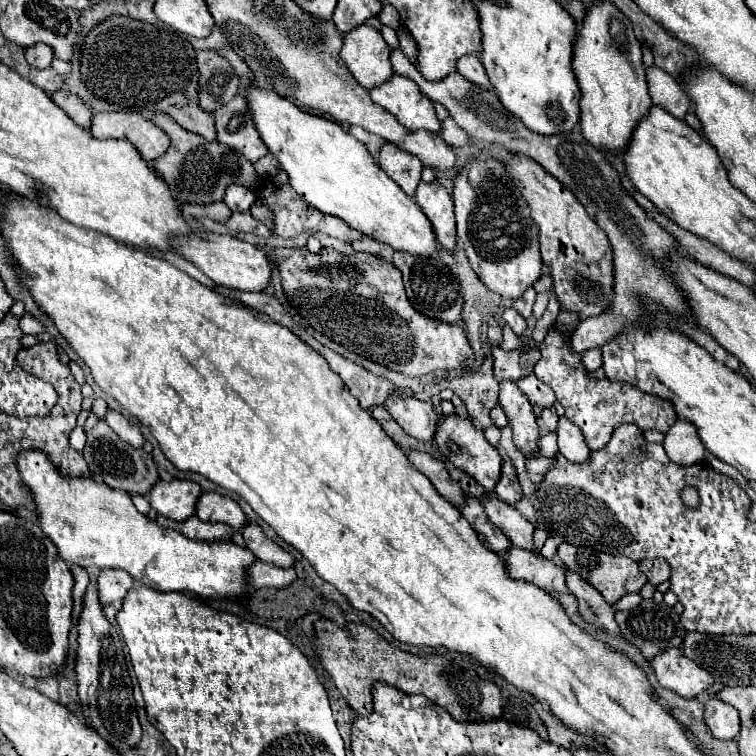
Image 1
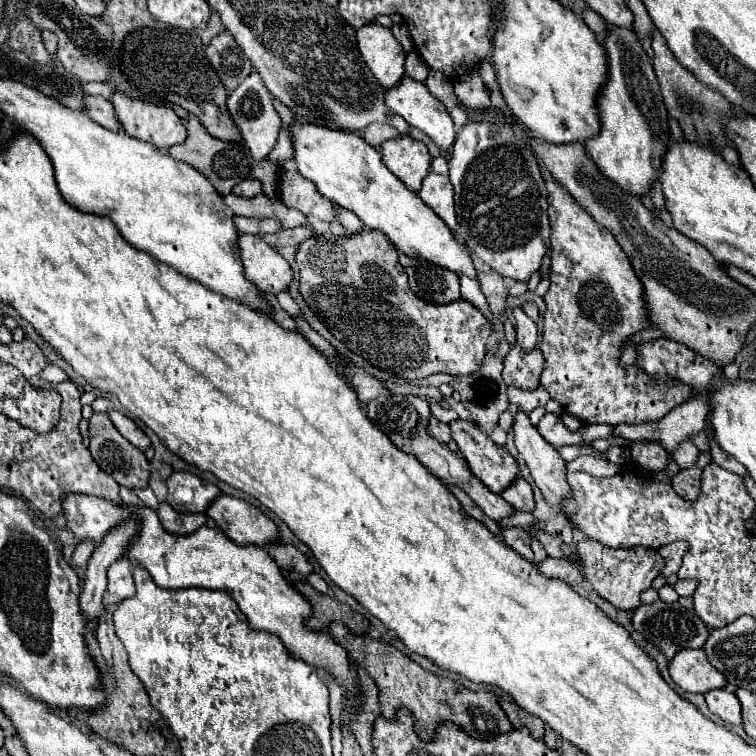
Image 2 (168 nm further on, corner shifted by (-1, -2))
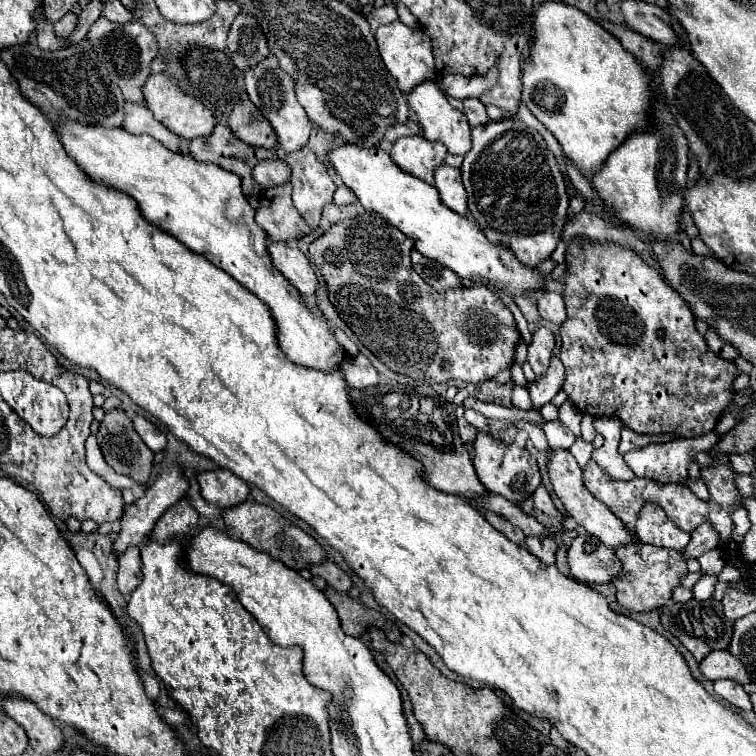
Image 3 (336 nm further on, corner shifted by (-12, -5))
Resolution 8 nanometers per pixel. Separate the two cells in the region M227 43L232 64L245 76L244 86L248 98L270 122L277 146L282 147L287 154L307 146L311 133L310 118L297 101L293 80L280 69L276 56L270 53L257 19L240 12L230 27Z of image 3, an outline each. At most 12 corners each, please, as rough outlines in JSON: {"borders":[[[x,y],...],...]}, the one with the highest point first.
{"borders":[[[240,12],[227,43],[241,72],[271,54],[257,19]],[[275,55],[244,86],[285,153],[307,146],[308,114]]]}

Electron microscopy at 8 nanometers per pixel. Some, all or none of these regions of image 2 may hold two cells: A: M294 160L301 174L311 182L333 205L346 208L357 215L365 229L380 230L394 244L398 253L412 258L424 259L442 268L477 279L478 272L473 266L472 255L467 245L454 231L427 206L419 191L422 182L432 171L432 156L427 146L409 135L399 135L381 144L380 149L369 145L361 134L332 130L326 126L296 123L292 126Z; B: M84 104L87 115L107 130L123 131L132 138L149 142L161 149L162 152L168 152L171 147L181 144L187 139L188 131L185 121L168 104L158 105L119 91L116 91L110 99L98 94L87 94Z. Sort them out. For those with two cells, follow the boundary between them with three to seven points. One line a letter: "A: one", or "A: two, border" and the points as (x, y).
A: two, border (380, 149), (382, 163), (410, 189), (418, 192)
B: two, border (111, 98), (117, 121), (122, 130)

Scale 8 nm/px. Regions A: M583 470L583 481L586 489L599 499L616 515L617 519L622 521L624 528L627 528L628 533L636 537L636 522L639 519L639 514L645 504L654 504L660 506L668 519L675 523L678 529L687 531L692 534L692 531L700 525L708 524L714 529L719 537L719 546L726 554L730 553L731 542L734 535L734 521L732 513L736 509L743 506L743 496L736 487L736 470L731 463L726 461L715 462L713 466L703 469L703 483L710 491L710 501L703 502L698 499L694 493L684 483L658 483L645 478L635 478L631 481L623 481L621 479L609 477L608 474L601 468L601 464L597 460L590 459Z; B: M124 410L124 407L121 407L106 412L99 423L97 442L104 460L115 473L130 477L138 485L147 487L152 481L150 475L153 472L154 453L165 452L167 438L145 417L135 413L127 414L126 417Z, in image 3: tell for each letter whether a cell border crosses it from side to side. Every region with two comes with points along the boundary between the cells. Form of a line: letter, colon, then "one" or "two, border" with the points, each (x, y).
A: one
B: two, border (130, 415), (133, 429), (154, 452)

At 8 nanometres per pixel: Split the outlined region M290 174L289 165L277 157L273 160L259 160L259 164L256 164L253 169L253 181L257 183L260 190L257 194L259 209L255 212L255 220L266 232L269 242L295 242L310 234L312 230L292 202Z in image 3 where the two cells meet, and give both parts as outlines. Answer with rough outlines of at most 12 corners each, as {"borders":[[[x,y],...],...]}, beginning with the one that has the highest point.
{"borders":[[[259,160],[252,177],[261,191],[289,183],[289,165]],[[284,183],[257,194],[255,220],[269,242],[311,233]]]}

